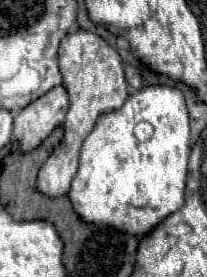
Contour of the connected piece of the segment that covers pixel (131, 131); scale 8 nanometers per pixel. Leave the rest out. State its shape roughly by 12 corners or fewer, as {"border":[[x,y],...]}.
{"border":[[151,85],[99,117],[69,199],[145,237],[183,207],[189,113]]}

